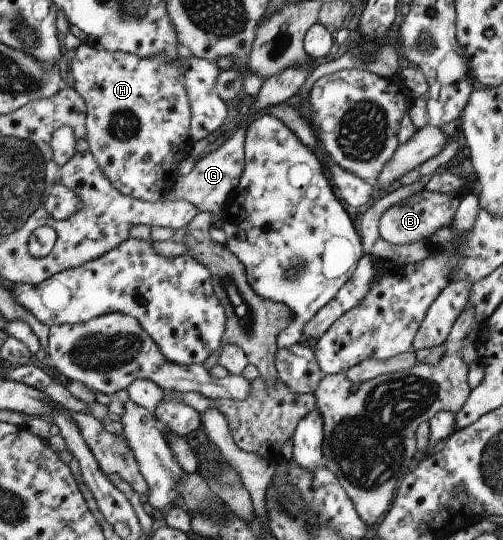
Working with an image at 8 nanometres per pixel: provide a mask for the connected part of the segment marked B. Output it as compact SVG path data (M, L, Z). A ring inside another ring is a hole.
M422 190L388 207L378 221L379 237L390 245L408 245L409 243L434 239L434 233L450 225L456 208L464 196L464 190L454 193L434 193Z

